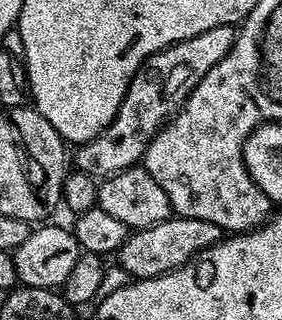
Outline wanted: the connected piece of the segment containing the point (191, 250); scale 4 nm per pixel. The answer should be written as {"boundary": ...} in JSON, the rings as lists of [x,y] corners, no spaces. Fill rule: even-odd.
{"boundary":[[[172,215],[153,227],[136,229],[126,239],[117,254],[117,264],[127,272],[128,278],[144,281],[172,273],[187,261],[192,261],[201,251],[216,245],[225,236],[217,223],[205,223],[205,219],[189,219]]]}

